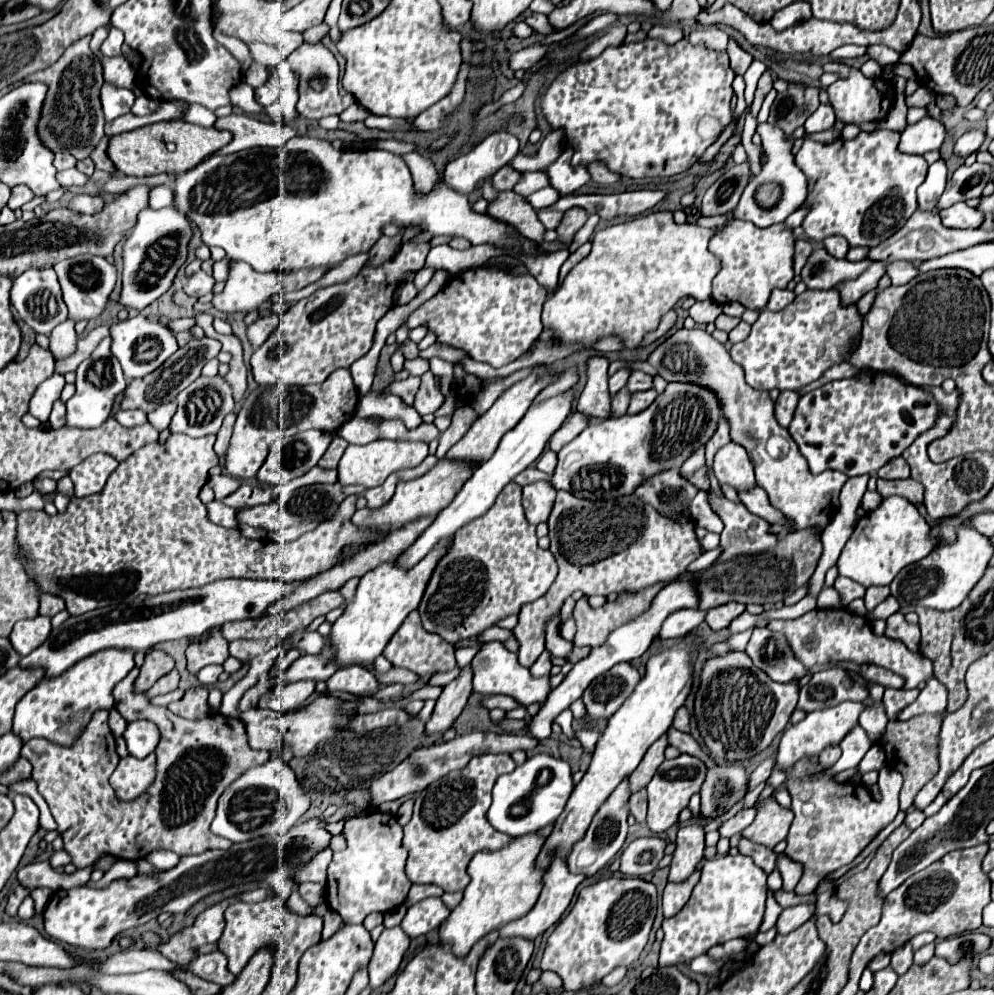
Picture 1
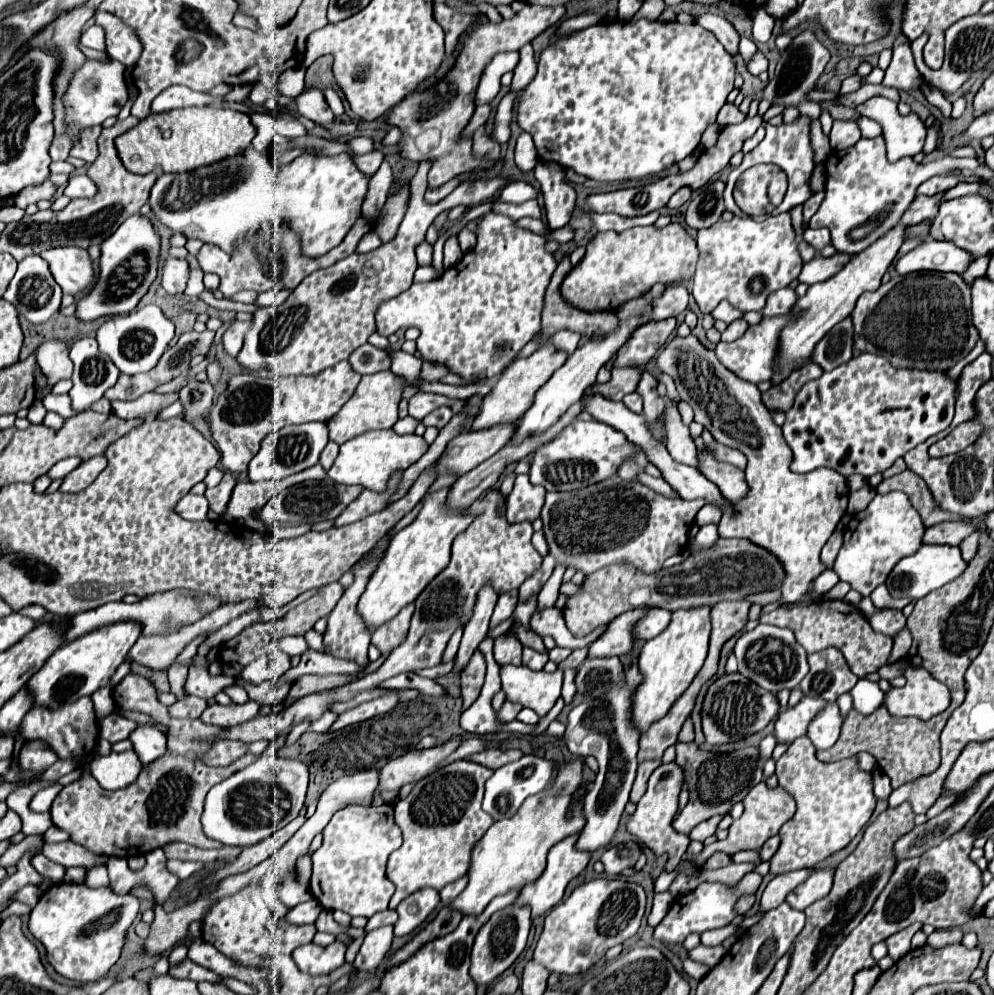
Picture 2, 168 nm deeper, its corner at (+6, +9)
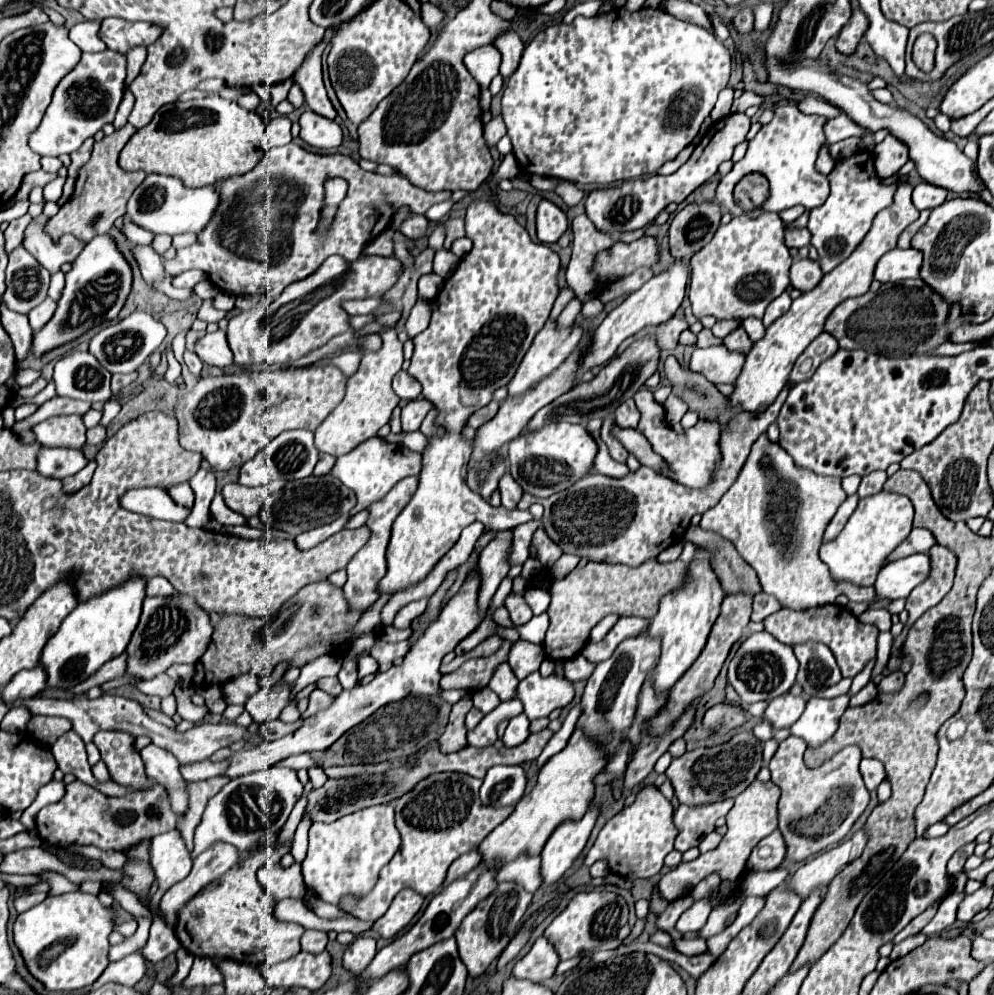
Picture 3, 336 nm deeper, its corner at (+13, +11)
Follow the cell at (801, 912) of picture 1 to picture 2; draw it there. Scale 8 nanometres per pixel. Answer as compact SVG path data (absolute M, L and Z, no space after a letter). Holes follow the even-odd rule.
M816 869L802 885L788 893L786 903L796 911L804 911L814 901L824 899L832 887L832 875L834 875L832 869Z

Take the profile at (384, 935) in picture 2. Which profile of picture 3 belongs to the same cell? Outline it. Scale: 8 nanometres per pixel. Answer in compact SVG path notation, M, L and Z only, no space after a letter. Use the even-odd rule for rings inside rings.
M365 935L357 937L343 953L343 969L357 977L367 969L367 965L373 961L375 953L377 953L377 947L375 947L373 937L365 937Z

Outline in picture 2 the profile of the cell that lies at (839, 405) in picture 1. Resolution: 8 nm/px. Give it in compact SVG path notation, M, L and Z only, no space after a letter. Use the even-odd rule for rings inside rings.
M864 353L852 357L848 363L824 373L820 379L806 383L792 409L786 413L786 423L782 425L784 439L794 451L792 471L808 473L816 467L832 467L844 477L860 473L870 477L888 469L904 451L916 447L930 435L944 431L954 417L954 389L956 381L950 381L942 371L920 371L920 369L898 369L890 365L884 357Z

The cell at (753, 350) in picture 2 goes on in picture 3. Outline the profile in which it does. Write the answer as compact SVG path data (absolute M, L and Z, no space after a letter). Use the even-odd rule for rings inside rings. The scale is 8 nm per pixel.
M721 345L721 347L695 349L689 361L689 369L693 369L693 373L703 375L707 381L719 385L719 383L735 383L743 363L745 355L731 353L725 349L725 345Z

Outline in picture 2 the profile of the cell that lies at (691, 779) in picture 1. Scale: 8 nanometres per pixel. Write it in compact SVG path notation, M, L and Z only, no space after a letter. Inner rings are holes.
M672 761L672 763L662 763L648 779L648 789L646 793L642 795L642 799L638 801L636 805L636 811L634 815L630 817L628 821L628 831L632 835L636 835L636 841L640 845L648 845L650 849L656 851L656 855L660 853L680 853L680 857L686 853L688 849L688 835L678 835L674 829L672 829L672 819L678 811L678 795L680 795L680 789L682 789L682 783L684 783L684 771L682 767Z

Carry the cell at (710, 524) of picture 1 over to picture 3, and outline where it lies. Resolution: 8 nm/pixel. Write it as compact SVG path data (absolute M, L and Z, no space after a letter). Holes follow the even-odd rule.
M593 431L591 437L595 437L595 441L599 445L599 451L597 451L597 457L595 457L595 471L603 473L603 475L611 475L611 477L625 477L629 473L627 465L617 463L609 457L609 451L605 449L605 443L599 437L599 431Z

